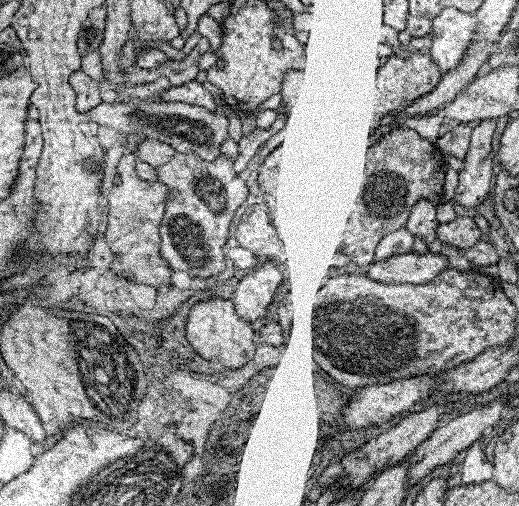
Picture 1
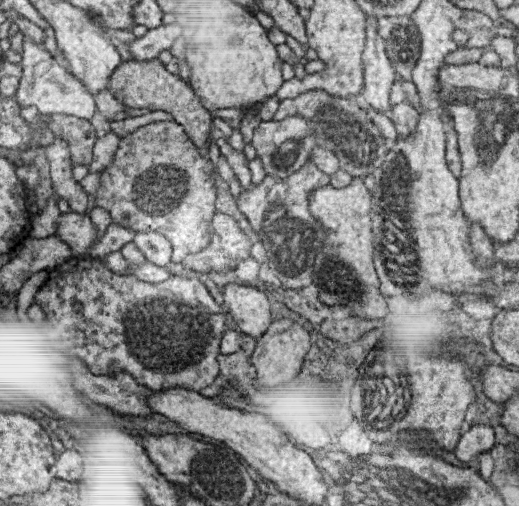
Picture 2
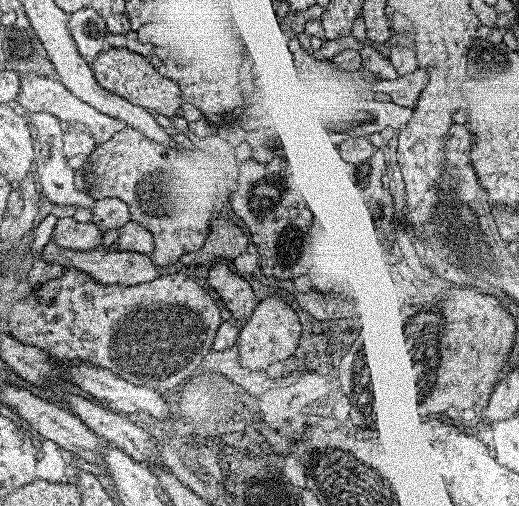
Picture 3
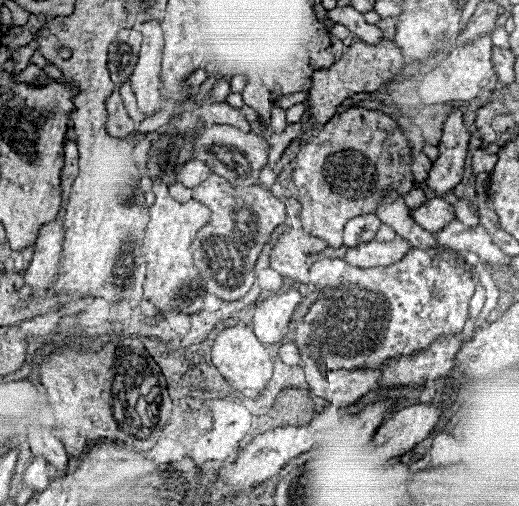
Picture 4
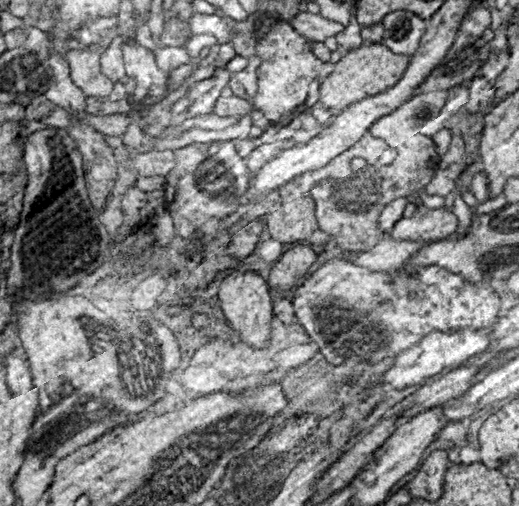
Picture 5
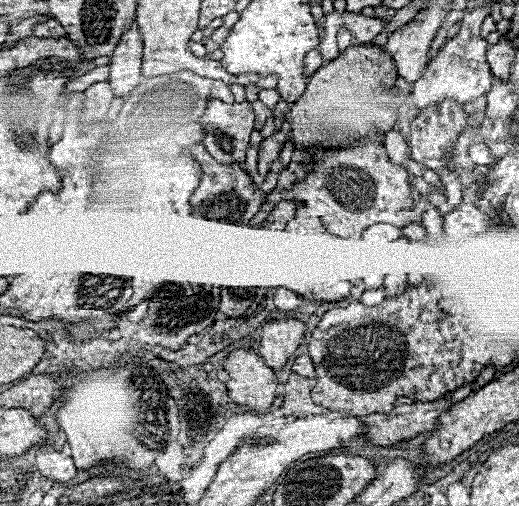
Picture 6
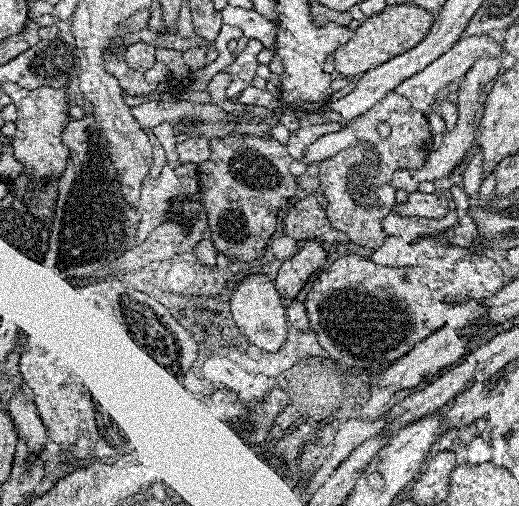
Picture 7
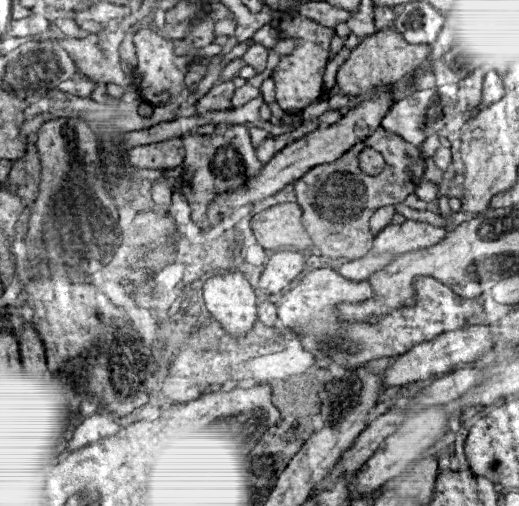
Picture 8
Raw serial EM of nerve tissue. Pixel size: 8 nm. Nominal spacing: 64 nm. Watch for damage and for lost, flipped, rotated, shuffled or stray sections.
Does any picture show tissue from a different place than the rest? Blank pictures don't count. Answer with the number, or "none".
none

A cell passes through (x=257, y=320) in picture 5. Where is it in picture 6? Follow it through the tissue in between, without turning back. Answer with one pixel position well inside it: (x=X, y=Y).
(x=253, y=386)

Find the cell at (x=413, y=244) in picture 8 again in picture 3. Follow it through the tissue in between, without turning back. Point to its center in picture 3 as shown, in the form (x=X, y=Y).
(x=66, y=234)

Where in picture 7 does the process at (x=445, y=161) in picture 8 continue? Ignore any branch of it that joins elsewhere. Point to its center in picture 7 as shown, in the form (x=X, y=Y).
(x=447, y=108)

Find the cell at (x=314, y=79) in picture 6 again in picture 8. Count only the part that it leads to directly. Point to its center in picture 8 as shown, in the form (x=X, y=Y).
(x=386, y=58)

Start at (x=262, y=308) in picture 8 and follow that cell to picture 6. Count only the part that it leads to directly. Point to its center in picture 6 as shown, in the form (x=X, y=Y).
(x=303, y=366)

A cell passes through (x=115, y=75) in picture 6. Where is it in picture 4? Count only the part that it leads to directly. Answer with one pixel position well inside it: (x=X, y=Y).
(x=145, y=81)

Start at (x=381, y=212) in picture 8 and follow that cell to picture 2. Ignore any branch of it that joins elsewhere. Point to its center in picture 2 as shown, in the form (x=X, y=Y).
(x=156, y=249)

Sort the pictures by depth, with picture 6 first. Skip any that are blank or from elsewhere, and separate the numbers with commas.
6, 2, 4, 1, 3, 7, 5, 8

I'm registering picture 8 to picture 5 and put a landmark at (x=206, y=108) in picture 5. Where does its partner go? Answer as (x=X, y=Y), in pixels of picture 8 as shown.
(x=219, y=100)

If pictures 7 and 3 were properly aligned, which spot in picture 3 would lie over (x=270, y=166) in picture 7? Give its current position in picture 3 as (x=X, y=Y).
(x=256, y=182)

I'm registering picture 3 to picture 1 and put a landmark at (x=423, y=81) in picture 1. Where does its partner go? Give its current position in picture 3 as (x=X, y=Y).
(x=111, y=81)

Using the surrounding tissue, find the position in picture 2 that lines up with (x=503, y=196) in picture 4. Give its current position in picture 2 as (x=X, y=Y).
(x=11, y=210)

